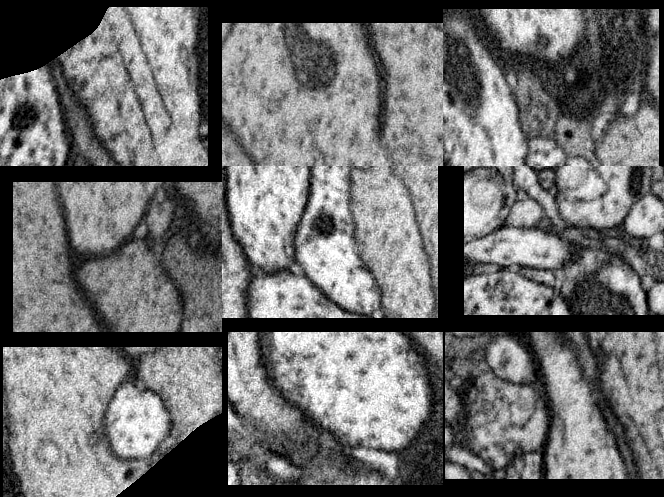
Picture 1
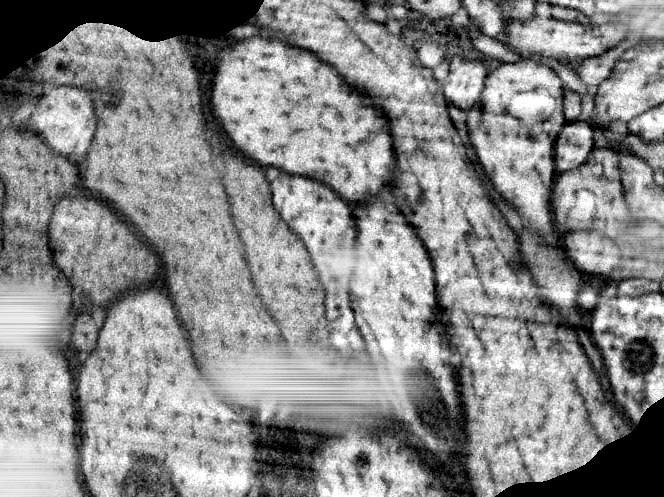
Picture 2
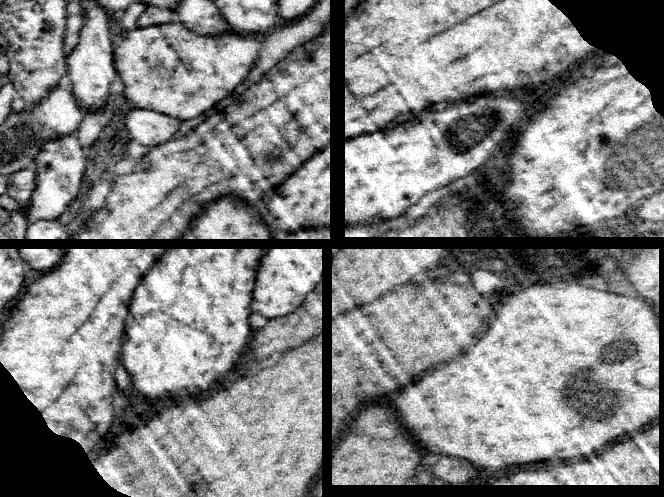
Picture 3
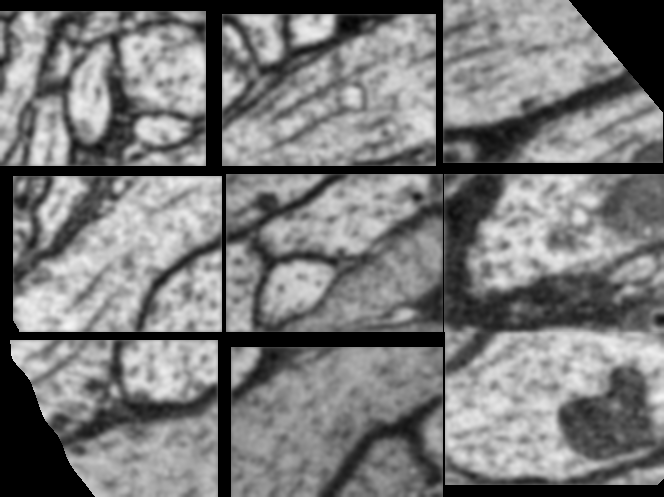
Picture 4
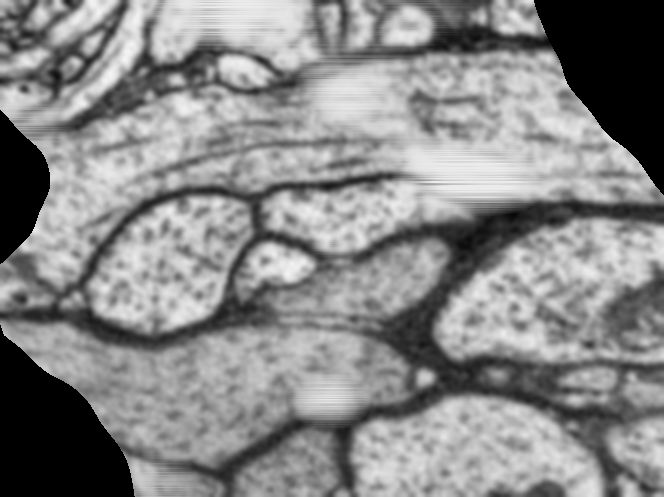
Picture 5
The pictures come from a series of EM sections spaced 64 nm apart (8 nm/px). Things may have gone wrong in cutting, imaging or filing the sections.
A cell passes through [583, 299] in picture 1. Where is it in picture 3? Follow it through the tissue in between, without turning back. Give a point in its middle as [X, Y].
[14, 144]

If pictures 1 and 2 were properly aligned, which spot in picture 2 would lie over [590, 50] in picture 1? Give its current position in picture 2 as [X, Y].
[312, 459]

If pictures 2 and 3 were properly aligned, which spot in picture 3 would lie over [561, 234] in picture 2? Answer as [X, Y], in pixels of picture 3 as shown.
[286, 14]

